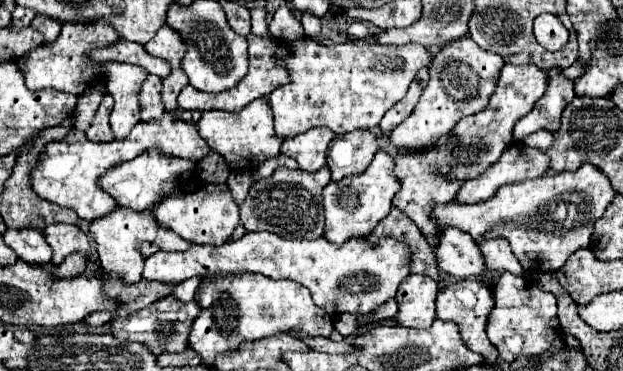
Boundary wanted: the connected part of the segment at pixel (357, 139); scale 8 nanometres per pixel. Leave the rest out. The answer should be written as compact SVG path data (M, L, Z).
M354 130L338 136L328 150L332 180L362 174L378 150L378 136L370 130Z

